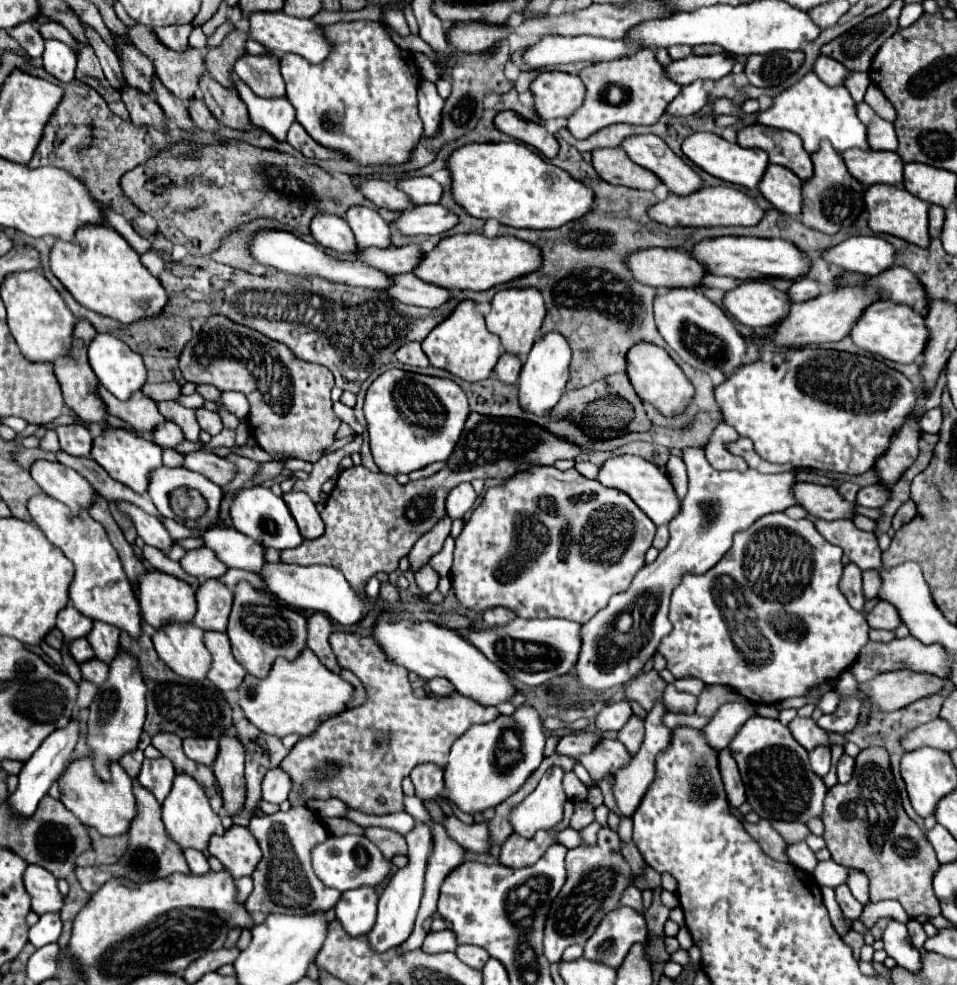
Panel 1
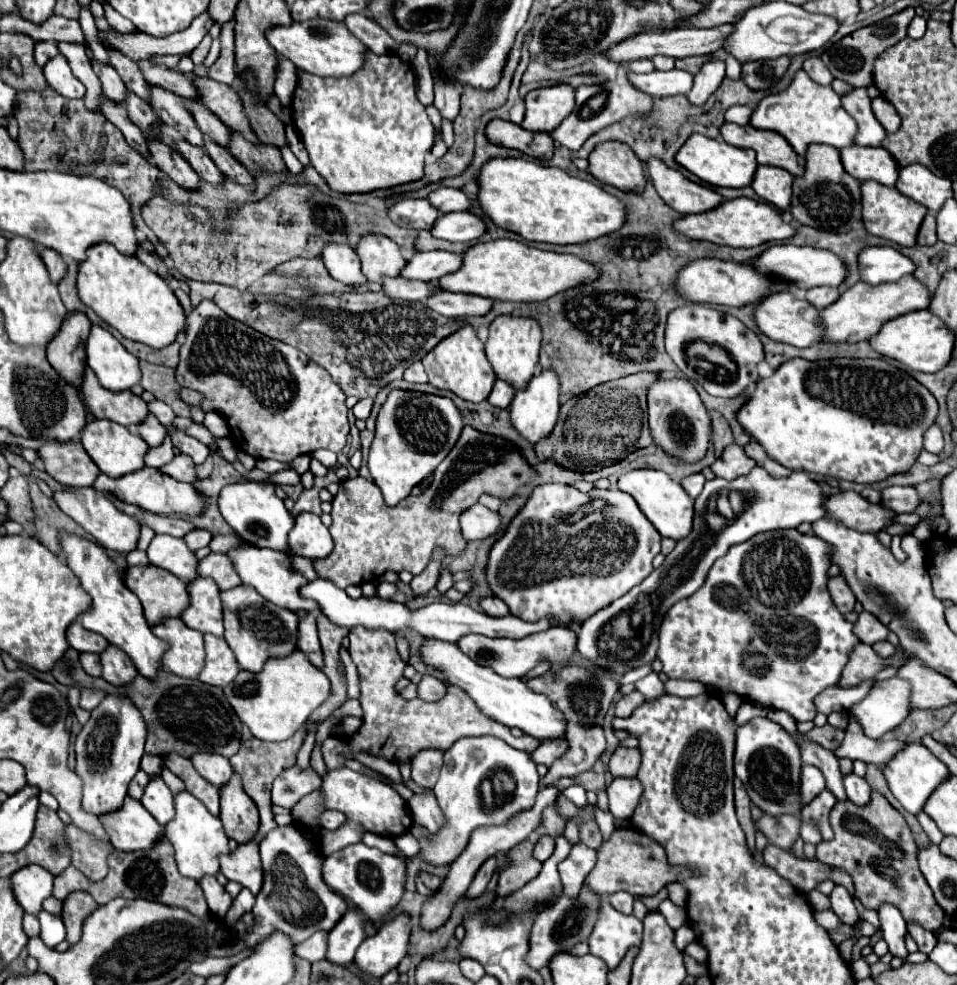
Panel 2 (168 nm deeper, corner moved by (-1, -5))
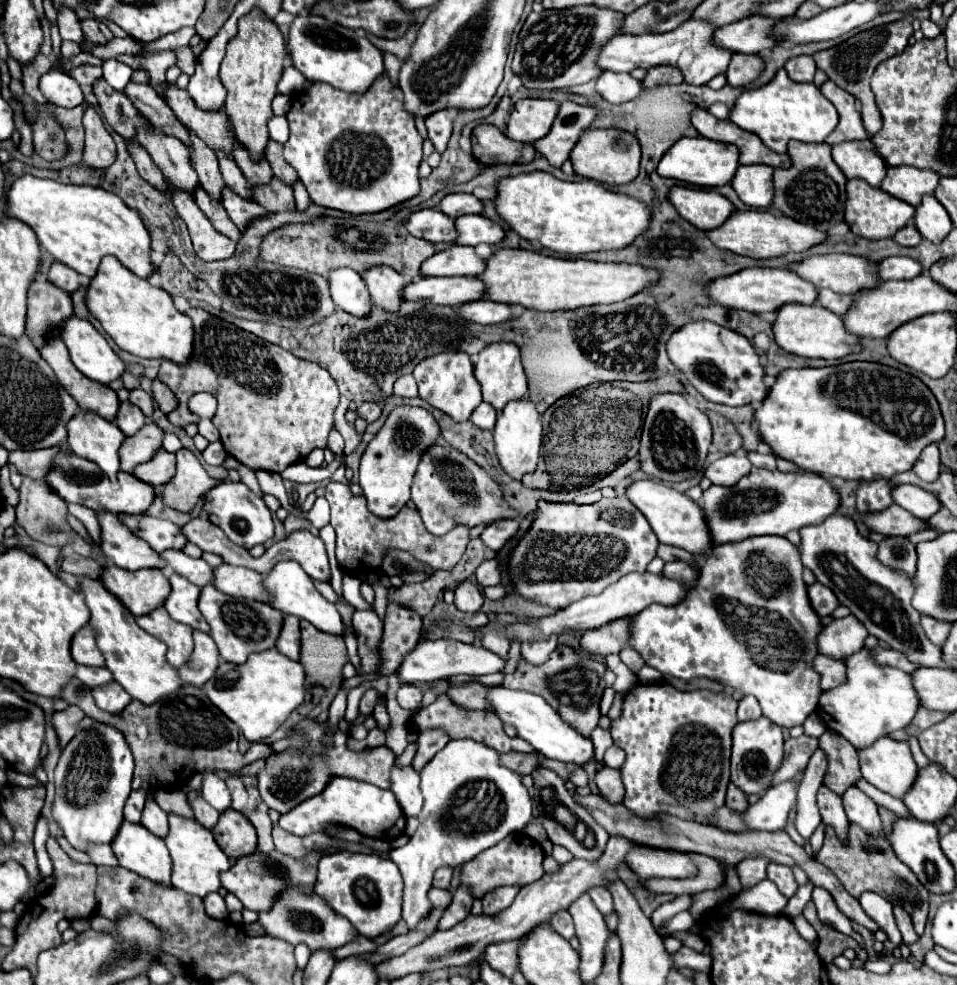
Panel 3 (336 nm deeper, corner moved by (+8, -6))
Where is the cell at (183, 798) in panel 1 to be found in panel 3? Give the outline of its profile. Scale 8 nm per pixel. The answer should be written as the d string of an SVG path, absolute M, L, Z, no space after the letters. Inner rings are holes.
M170 814L170 832L166 838L166 846L170 850L172 856L172 886L192 894L192 896L200 896L206 898L210 892L218 892L220 890L220 874L230 870L230 858L222 852L222 848L216 844L214 836L210 830L206 830L202 824L198 824L196 820L186 820L182 816Z

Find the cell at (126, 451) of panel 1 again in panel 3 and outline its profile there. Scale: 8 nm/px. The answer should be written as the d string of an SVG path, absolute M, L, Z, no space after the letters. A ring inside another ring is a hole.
M78 410L68 422L68 448L102 468L108 476L116 476L120 470L118 448L124 442L124 434L114 422L98 416L96 412Z

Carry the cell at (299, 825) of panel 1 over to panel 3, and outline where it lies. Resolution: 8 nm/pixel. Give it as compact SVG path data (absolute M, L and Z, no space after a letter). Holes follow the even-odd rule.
M286 892L286 896L280 896L270 912L260 914L260 922L264 924L268 936L282 938L294 946L306 944L310 946L310 950L340 948L358 936L352 924L348 924L348 920L344 920L342 916L332 914L332 908L328 908L316 894L304 896L300 892Z

